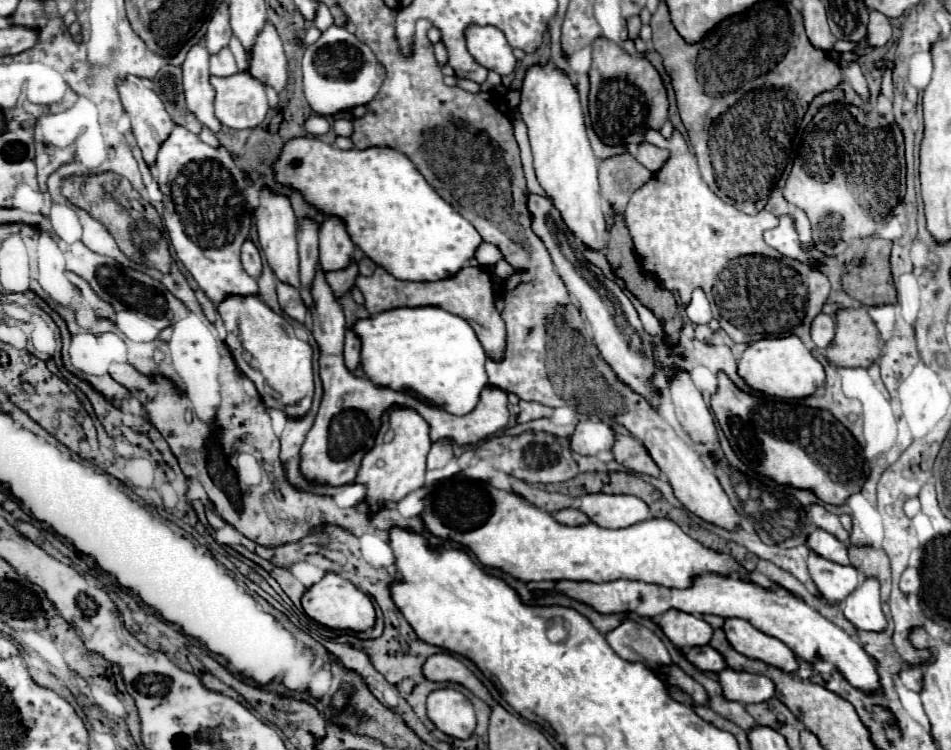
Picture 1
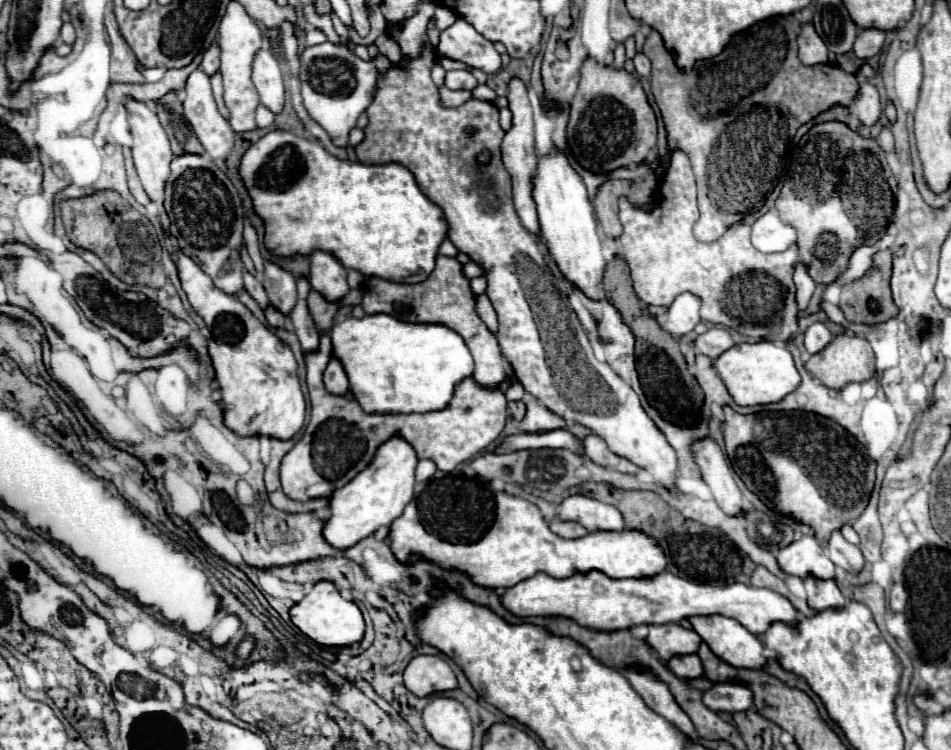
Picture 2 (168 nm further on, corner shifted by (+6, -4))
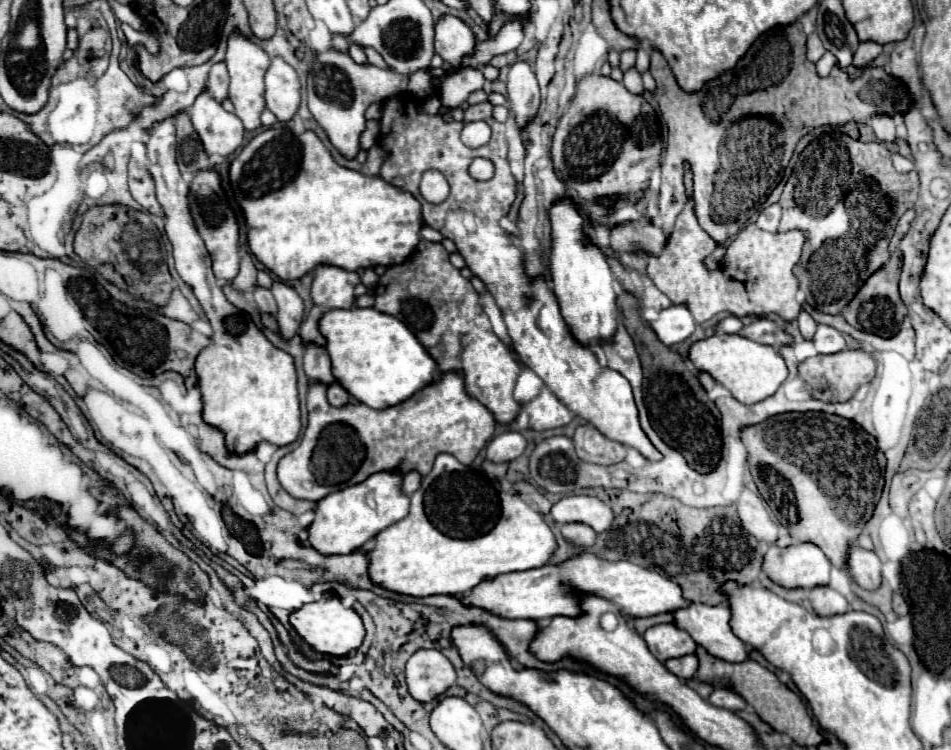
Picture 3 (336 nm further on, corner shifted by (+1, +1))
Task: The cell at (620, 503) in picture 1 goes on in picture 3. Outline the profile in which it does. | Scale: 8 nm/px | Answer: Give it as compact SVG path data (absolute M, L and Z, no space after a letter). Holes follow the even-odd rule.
M566 496L552 506L550 514L556 524L582 522L596 532L604 532L614 522L614 512L610 506L592 496Z

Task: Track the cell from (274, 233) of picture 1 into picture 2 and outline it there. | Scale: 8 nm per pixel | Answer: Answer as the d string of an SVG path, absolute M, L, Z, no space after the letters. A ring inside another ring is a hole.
M265 261L265 271L263 271L263 287L269 295L271 305L275 305L281 313L289 315L289 311L295 305L297 299L297 289L295 289L295 277L291 271L285 271L281 265L273 261Z

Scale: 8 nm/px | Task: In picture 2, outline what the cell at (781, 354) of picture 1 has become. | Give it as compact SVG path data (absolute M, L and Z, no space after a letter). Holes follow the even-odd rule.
M771 341L733 345L715 361L715 369L737 405L777 403L783 397L787 397L791 391L795 391L801 383L801 375L795 367L789 349Z

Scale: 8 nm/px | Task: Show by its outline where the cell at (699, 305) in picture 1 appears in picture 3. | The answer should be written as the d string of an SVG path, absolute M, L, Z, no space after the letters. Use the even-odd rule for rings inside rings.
M670 306L662 310L658 320L650 326L664 346L672 346L686 340L694 332L694 318L686 306Z

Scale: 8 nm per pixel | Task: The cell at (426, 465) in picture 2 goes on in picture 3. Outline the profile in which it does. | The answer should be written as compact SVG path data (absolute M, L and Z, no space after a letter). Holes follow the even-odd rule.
M408 472L408 474L404 476L404 480L402 480L402 492L404 492L406 496L410 496L410 494L414 494L418 488L420 488L420 474L418 474L418 472Z

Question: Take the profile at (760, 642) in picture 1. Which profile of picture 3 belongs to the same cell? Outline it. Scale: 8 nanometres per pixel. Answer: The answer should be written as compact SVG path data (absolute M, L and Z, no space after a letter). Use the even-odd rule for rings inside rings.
M690 602L686 608L678 608L672 616L674 616L674 624L676 624L678 628L686 630L698 646L706 648L706 652L708 652L710 656L716 656L716 658L726 660L726 662L742 662L742 660L748 658L748 648L746 648L746 644L740 642L740 640L732 634L732 630L730 630L730 624L728 624L728 622L730 622L730 608L728 608L726 602L722 602L722 604L718 604L718 606L708 606L708 604L694 604L694 602Z

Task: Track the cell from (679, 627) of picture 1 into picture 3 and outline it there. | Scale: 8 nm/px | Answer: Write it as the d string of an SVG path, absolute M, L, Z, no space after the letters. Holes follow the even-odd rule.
M658 624L648 628L644 632L644 640L648 644L648 650L660 662L694 654L696 650L696 642L690 638L690 634L676 628L674 624Z

